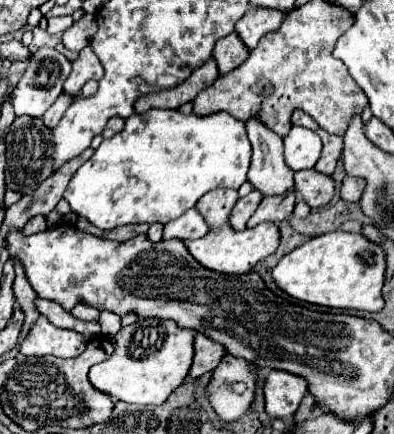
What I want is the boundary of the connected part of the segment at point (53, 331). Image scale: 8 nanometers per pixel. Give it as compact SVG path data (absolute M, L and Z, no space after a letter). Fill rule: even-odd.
M44 315L34 323L32 331L20 345L24 355L56 355L56 357L78 357L86 349L84 335L52 325Z

